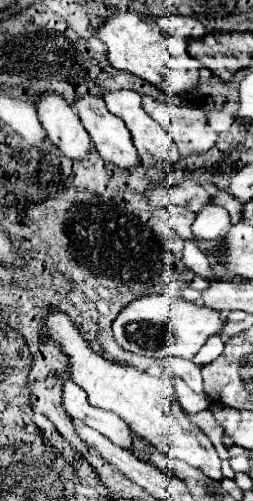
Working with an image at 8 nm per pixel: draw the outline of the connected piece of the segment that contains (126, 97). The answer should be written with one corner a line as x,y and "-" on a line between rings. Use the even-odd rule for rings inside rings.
116,90
116,92
108,92
104,94
104,102
106,102
106,108
124,120
126,128
130,130
132,134
132,140
134,140
134,146
140,154
140,160
142,160
142,166
144,168
152,168
156,164
162,164
166,170
172,170
178,162
180,162
180,154
176,150
176,144
174,140
170,140
168,132
164,132
142,108
142,96
132,92
132,90

